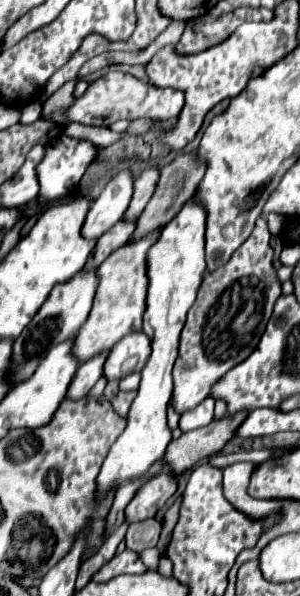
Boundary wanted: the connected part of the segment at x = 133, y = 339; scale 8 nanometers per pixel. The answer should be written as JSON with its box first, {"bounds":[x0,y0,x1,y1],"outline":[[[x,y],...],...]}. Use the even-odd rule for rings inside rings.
{"bounds":[104,332,150,380],"outline":[[[144,332],[126,334],[108,354],[104,364],[104,376],[108,380],[122,378],[130,372],[140,372],[142,364],[146,364],[150,356],[150,340]]]}

